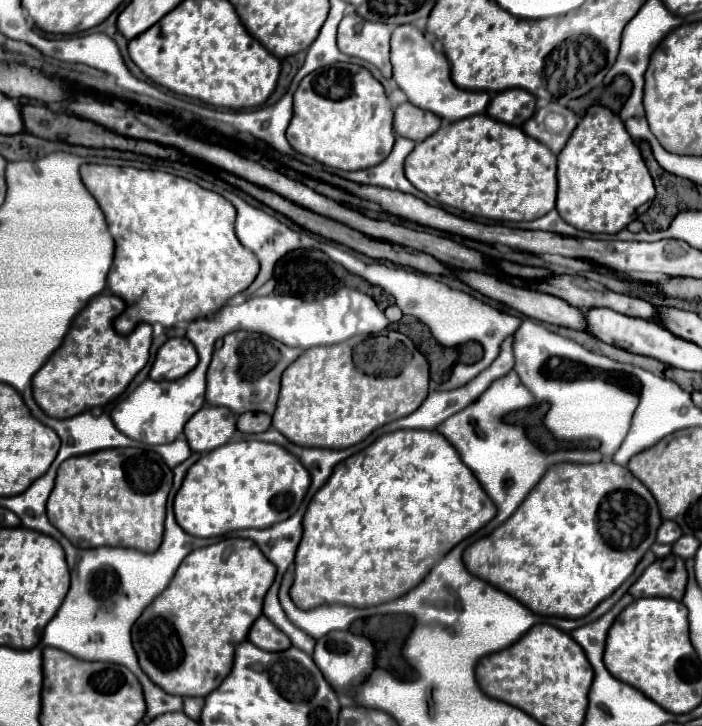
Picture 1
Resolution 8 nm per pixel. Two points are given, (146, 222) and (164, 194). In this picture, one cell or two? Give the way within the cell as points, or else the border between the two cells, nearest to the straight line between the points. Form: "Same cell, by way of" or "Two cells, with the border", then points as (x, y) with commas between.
Same cell, by way of (155, 218)

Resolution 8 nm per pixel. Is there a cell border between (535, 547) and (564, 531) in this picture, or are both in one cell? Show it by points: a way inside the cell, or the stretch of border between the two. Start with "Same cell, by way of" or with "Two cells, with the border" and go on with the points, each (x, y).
Same cell, by way of (550, 536)

